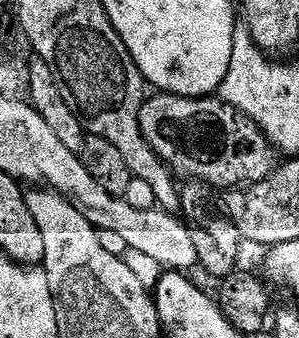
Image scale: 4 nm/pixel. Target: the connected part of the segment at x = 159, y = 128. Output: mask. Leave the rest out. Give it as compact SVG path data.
M158 92L147 97L146 103L140 108L138 119L144 140L148 140L152 152L156 152L156 156L168 164L175 179L204 182L211 188L237 188L264 180L276 169L276 147L268 141L266 133L244 112L229 106L221 97L185 98L179 94Z

